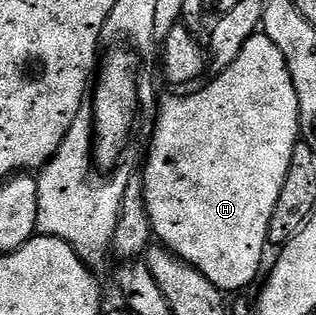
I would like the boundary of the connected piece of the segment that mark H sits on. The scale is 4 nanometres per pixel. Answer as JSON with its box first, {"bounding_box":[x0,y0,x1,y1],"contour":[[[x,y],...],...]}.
{"bounding_box":[142,32,300,292],"contour":[[[262,32],[250,36],[230,68],[211,80],[209,86],[193,94],[180,92],[177,98],[168,98],[161,104],[142,177],[155,241],[202,272],[210,284],[231,292],[244,290],[261,277],[264,246],[269,245],[270,216],[274,216],[274,204],[278,204],[278,192],[282,192],[290,156],[294,156],[300,138],[298,92],[294,92],[278,44]]]}

